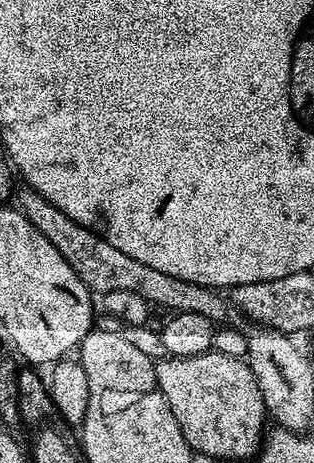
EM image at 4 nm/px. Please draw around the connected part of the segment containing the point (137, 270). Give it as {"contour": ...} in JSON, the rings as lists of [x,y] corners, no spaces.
{"contour":[[[24,188],[24,193],[20,195],[17,208],[19,212],[61,251],[65,263],[77,271],[81,283],[85,283],[92,294],[102,295],[111,291],[133,291],[134,294],[141,295],[145,301],[152,306],[161,305],[174,311],[175,313],[196,313],[205,315],[212,323],[227,323],[233,314],[232,306],[228,300],[218,297],[218,292],[212,291],[206,285],[198,285],[192,281],[182,281],[173,275],[165,275],[165,271],[157,271],[154,267],[145,267],[145,263],[137,263],[137,259],[129,259],[113,243],[109,243],[104,237],[87,229],[81,223],[69,219],[69,215],[60,213],[57,207],[53,207],[47,199],[34,189]]]}

